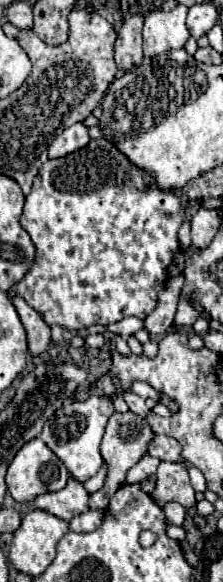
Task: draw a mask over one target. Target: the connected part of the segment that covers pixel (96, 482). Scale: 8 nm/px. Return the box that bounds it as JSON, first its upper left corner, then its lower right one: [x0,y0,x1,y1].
[85,469,107,495]

